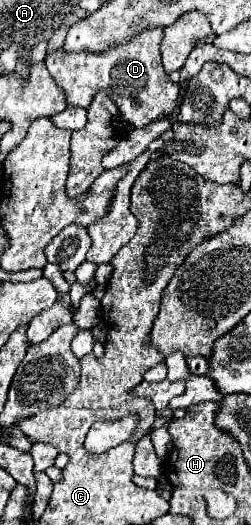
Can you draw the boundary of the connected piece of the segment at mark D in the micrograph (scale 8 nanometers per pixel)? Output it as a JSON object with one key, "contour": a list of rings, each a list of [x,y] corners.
{"contour":[[[161,29],[137,33],[137,37],[133,37],[125,45],[119,45],[99,55],[63,53],[59,49],[47,55],[45,63],[57,87],[65,91],[67,105],[87,109],[93,97],[99,91],[105,91],[113,99],[113,103],[119,107],[119,113],[125,121],[129,121],[133,127],[145,127],[157,117],[169,115],[179,95],[179,85],[169,81],[169,75],[165,73],[161,65],[161,53],[159,53],[161,37],[163,37]]]}

